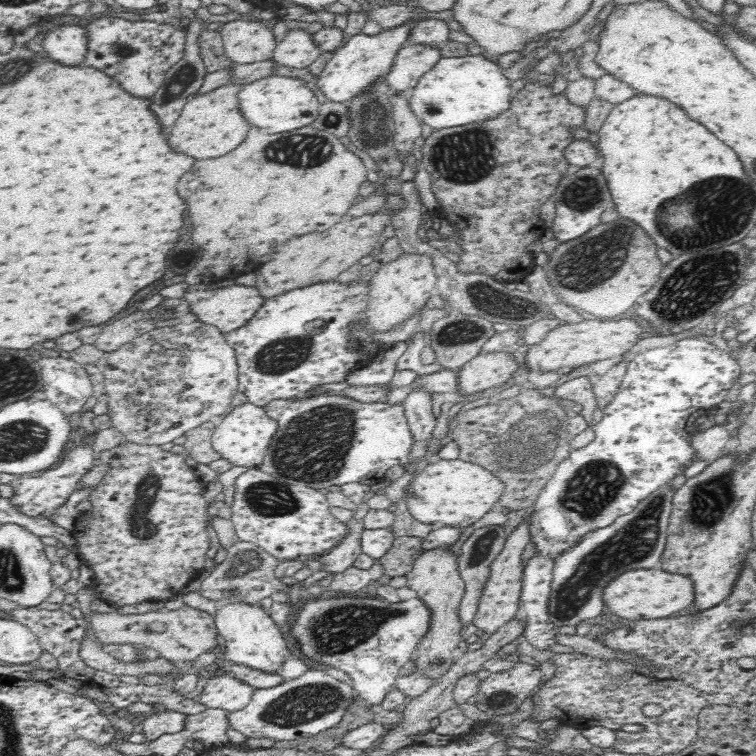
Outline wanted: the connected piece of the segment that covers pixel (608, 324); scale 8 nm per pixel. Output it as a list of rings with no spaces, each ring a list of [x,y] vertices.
[[[586,316],[582,322],[564,323],[548,331],[542,342],[529,348],[525,356],[526,366],[530,371],[556,372],[560,368],[574,369],[590,362],[622,356],[638,342],[640,334],[642,327],[632,319],[598,319]]]

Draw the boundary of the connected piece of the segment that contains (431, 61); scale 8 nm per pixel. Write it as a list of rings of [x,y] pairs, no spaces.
[[[406,44],[396,53],[391,70],[384,77],[391,94],[409,94],[418,80],[440,60],[440,47]]]

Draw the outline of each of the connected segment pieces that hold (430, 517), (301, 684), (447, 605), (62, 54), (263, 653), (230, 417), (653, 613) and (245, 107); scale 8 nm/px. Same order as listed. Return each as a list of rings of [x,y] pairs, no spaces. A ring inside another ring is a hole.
[[[440,460],[426,466],[409,484],[406,505],[416,520],[424,524],[442,522],[447,527],[464,528],[478,522],[498,502],[505,485],[492,472],[462,460]]]
[[[308,669],[301,676],[272,688],[255,689],[251,702],[240,711],[228,714],[230,728],[248,738],[270,738],[291,741],[308,738],[339,724],[347,708],[357,697],[351,682],[341,682],[328,675],[326,669]]]
[[[440,546],[440,548],[432,548],[432,550],[418,554],[412,570],[405,574],[406,586],[415,592],[431,612],[429,631],[420,639],[413,662],[419,673],[433,678],[436,682],[456,661],[459,655],[458,642],[470,630],[460,623],[460,617],[458,617],[458,606],[464,596],[465,582],[459,573],[457,562],[458,557],[454,556],[448,547]]]
[[[66,25],[48,32],[43,40],[43,50],[48,50],[50,56],[66,66],[76,64],[84,58],[88,50],[88,38],[84,27]]]
[[[220,603],[220,609],[215,614],[217,632],[224,637],[224,658],[235,662],[236,665],[244,665],[254,670],[264,672],[278,672],[278,668],[288,658],[289,650],[286,640],[280,633],[280,626],[262,607],[248,605],[246,603]]]
[[[250,402],[243,403],[232,408],[231,412],[223,417],[212,434],[211,444],[213,449],[221,454],[221,458],[226,458],[233,466],[259,468],[277,428],[278,423],[266,414],[265,407]]]
[[[658,567],[640,568],[613,578],[604,588],[602,598],[606,608],[621,621],[660,619],[687,611],[695,599],[694,585],[681,574],[670,574]]]
[[[270,75],[245,84],[237,97],[242,116],[252,126],[258,126],[258,128],[266,130],[268,134],[290,132],[290,130],[308,126],[318,116],[321,105],[302,79],[278,75]]]

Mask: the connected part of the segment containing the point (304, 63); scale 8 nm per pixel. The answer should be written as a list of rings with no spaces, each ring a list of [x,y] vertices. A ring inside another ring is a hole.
[[[292,29],[286,32],[286,36],[275,46],[272,59],[282,66],[308,68],[321,52],[312,40],[312,35],[302,29]]]

